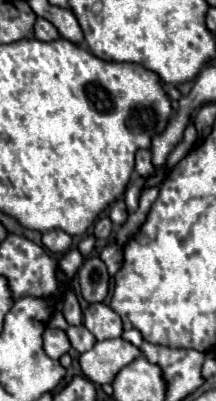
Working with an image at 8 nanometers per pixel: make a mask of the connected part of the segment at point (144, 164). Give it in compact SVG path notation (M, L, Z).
M138 150L136 152L136 174L138 176L150 176L152 174L152 152L150 150Z

